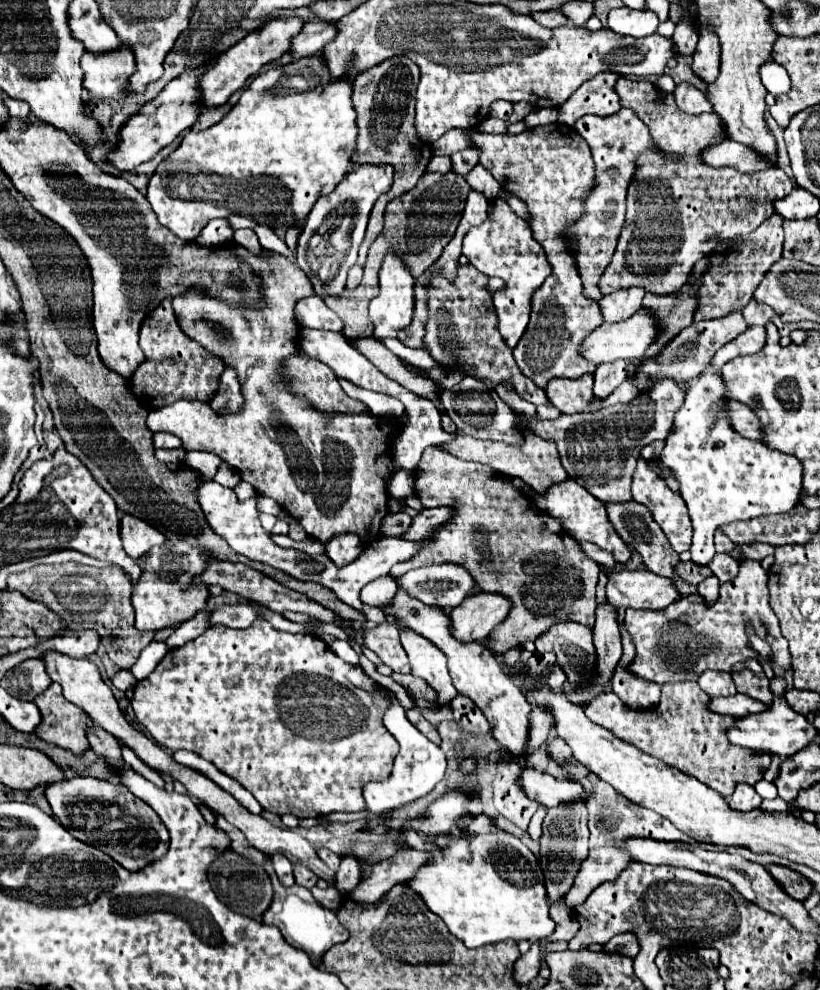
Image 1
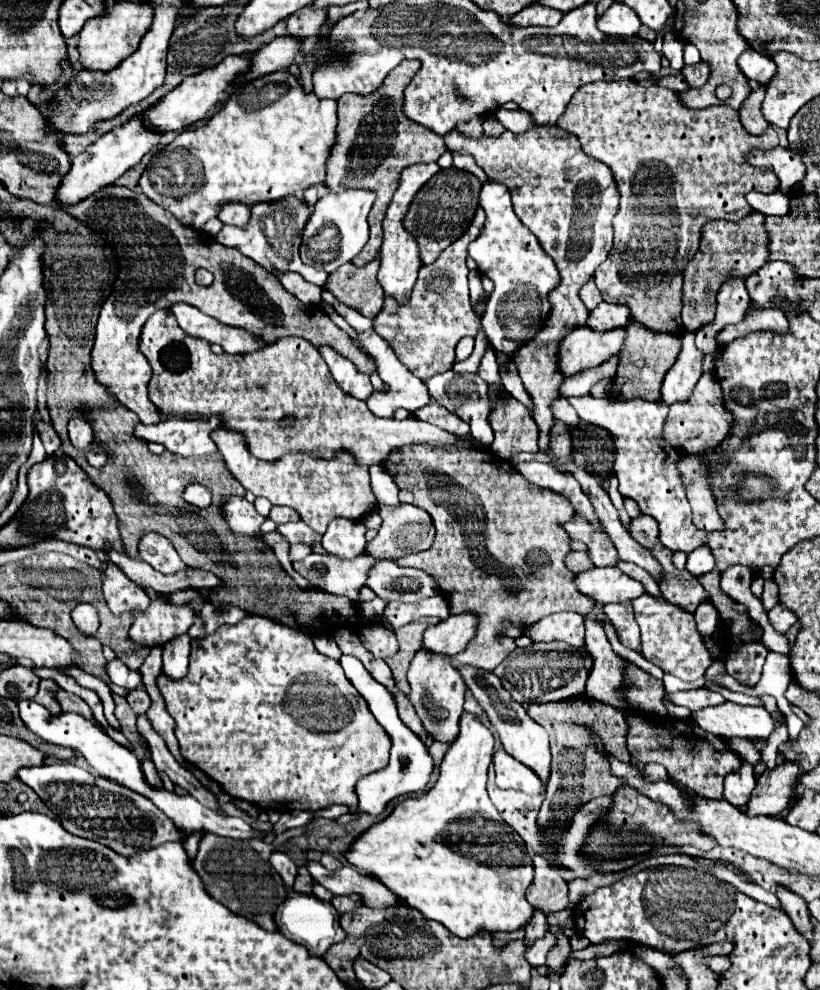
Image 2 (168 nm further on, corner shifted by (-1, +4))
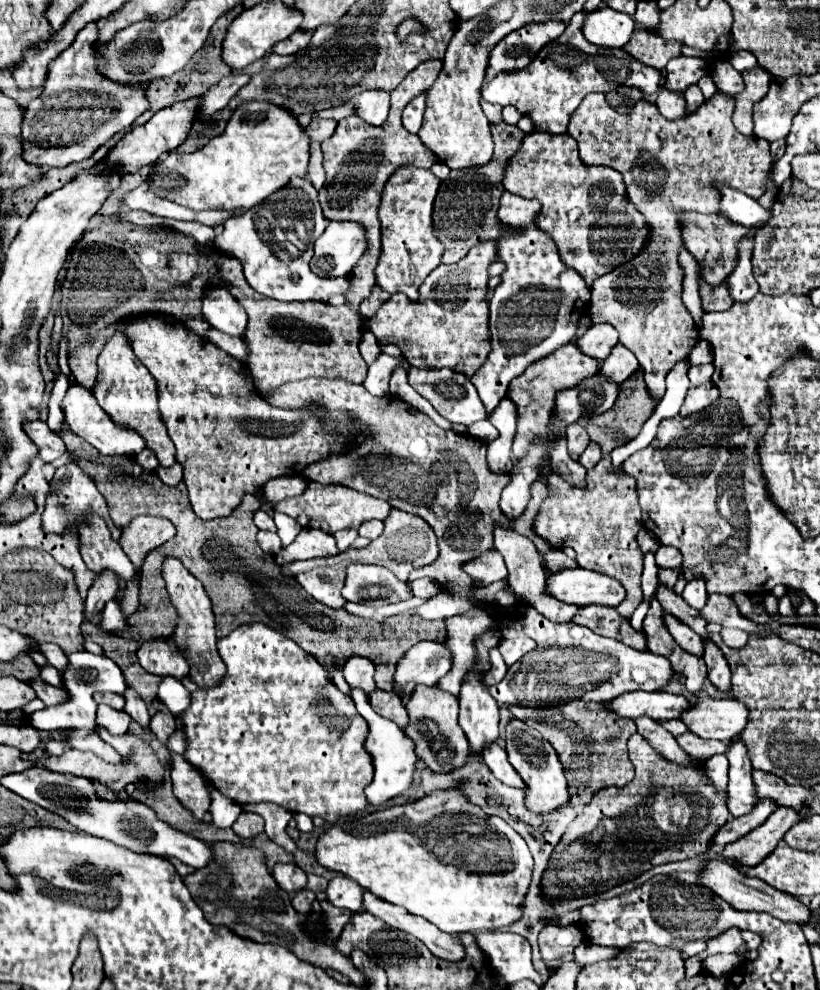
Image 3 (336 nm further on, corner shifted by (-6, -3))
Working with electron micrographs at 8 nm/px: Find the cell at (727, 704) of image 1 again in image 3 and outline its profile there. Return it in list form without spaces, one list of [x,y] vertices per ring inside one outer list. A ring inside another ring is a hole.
[[[628,692],[616,696],[604,706],[606,710],[622,718],[634,720],[640,716],[648,716],[652,720],[672,720],[672,718],[680,718],[680,714],[688,710],[690,702],[684,696],[676,696],[668,692]]]

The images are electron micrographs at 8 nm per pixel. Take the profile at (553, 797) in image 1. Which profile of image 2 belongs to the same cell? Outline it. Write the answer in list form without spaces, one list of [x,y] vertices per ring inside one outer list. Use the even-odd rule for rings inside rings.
[[[505,751],[495,753],[493,765],[497,773],[497,785],[501,789],[517,789],[529,795],[545,793],[545,783],[527,765],[521,765],[517,759],[507,755]]]

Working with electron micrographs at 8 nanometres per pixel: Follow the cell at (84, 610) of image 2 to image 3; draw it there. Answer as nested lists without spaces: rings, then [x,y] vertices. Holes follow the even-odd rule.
[[[100,572],[94,578],[94,584],[88,590],[88,598],[86,598],[86,618],[98,614],[104,604],[112,598],[116,598],[120,592],[120,580],[118,576],[114,576],[114,572]]]

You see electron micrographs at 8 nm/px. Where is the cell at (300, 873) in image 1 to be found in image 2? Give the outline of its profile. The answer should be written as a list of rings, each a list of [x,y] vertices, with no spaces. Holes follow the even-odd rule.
[[[299,867],[299,873],[297,873],[297,879],[295,879],[295,885],[293,885],[293,889],[297,889],[299,893],[311,893],[311,887],[313,887],[313,879],[311,879],[311,875],[307,873],[307,869],[305,867]]]

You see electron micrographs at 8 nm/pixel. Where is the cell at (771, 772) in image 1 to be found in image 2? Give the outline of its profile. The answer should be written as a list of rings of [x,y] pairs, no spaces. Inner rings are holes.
[[[735,737],[731,739],[731,742],[735,746],[740,757],[746,760],[746,762],[753,766],[759,762],[761,753],[755,749],[754,744],[750,740]]]

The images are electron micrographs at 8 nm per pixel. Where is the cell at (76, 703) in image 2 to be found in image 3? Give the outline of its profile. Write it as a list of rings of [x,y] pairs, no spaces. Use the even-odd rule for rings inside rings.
[[[32,678],[32,680],[28,680],[28,684],[34,688],[36,696],[38,696],[46,706],[60,704],[62,700],[66,700],[66,692],[64,692],[62,688],[50,686],[50,684],[46,684],[42,678]]]

